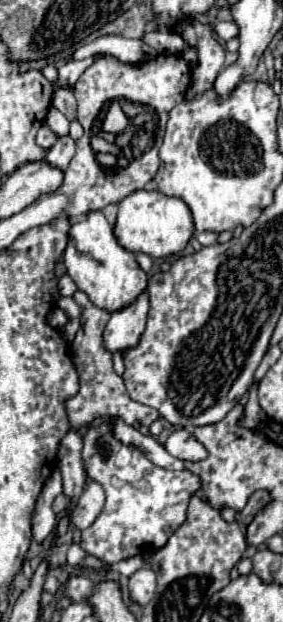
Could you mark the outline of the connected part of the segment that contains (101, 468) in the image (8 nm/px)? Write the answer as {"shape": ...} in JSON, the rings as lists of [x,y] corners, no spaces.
{"shape":[[[106,419],[96,427],[88,427],[82,441],[84,471],[92,481],[104,487],[106,505],[98,519],[82,531],[80,547],[98,559],[116,563],[134,555],[142,555],[142,547],[144,551],[156,551],[166,545],[178,525],[186,521],[190,497],[202,489],[202,479],[188,469],[168,471],[156,467],[154,471],[154,465],[146,459],[144,453],[138,453],[138,449],[132,449],[132,459],[122,467],[120,457],[124,445],[114,439],[112,419]]]}

